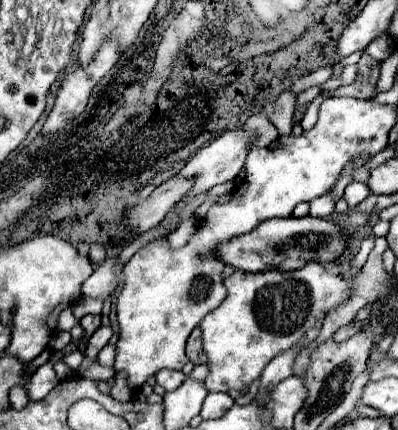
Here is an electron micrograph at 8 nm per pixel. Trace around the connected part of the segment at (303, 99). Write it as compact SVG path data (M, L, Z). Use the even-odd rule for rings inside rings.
M315 86L299 94L297 96L297 102L295 112L293 115L293 120L295 120L296 114L300 113L303 109L307 108L306 106L308 106L311 103L311 101L314 98L316 98L320 93L321 93L321 87Z

